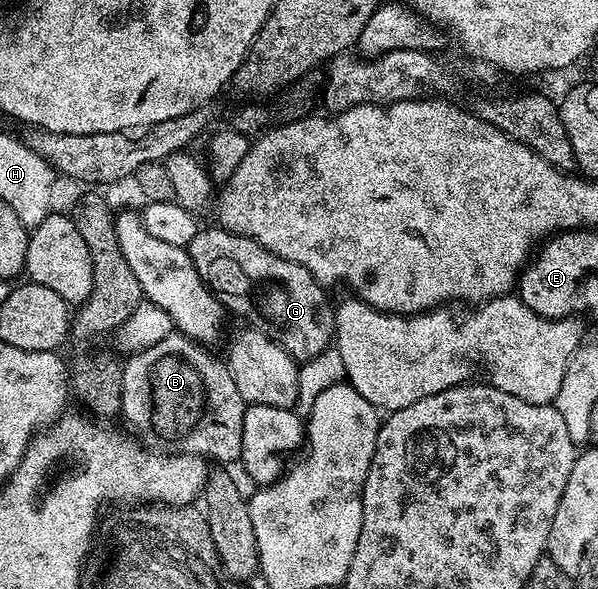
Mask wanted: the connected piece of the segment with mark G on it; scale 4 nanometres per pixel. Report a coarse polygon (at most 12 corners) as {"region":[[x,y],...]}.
{"region":[[224,227],[188,248],[227,312],[296,361],[334,338],[304,269]]}

